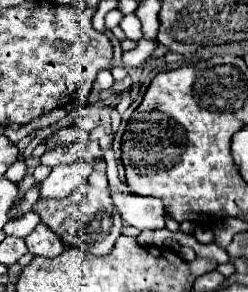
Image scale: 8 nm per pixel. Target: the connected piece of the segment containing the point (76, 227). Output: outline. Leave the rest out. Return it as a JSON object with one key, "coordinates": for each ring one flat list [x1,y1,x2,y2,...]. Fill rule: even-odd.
{"coordinates":[[83,184,81,188,77,188,65,200,37,200,33,204,33,210,39,212,41,222,53,228,53,232,57,232,65,244,79,246,99,256,109,252,117,236,121,236,123,222,119,212,113,208,113,202,109,200,109,192,91,188,89,184]]}

